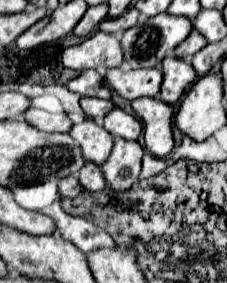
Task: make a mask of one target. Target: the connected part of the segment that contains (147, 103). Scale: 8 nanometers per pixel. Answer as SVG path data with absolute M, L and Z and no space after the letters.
M137 98L131 108L145 122L145 148L153 156L165 158L173 150L173 106L159 98Z

